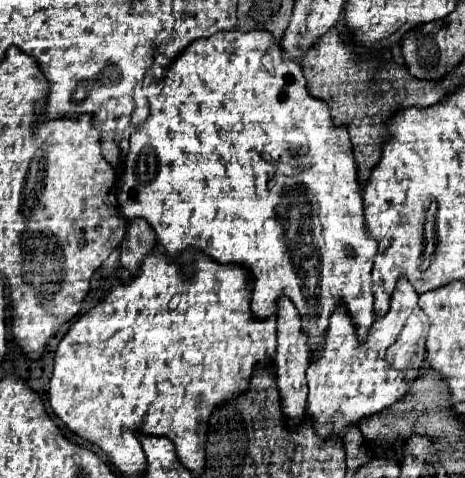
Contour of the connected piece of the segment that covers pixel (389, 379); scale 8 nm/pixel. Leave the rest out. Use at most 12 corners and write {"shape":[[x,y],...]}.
{"shape":[[399,278],[365,340],[341,302],[307,368],[321,438],[407,394],[385,352],[419,294]]}

